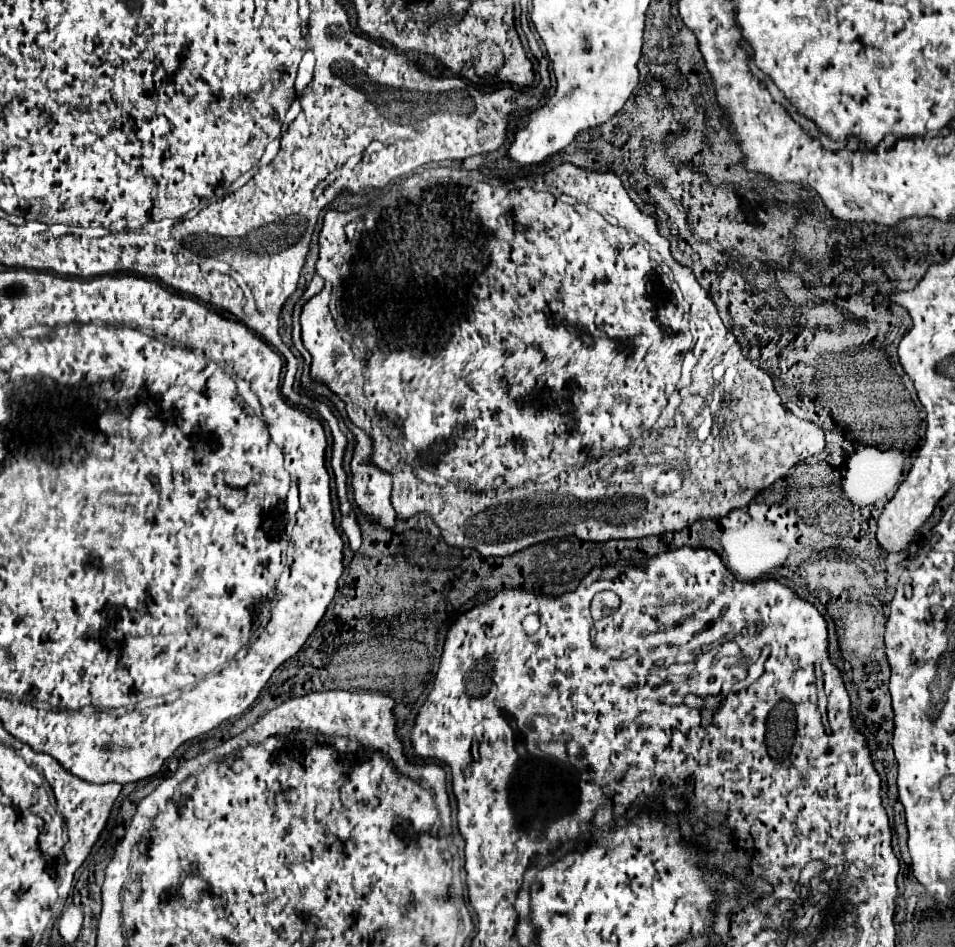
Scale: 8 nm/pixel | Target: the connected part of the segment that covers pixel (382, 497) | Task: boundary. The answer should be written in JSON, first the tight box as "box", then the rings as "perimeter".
{"box":[310,383,396,529],"perimeter":[[[312,383],[310,395],[312,395],[312,397],[326,397],[326,399],[330,399],[330,401],[336,405],[336,409],[340,411],[340,415],[342,415],[346,427],[354,433],[356,447],[354,447],[354,457],[352,457],[352,463],[350,463],[350,465],[352,465],[352,489],[354,489],[356,507],[368,517],[368,523],[378,525],[378,527],[382,527],[382,529],[392,529],[392,527],[396,525],[396,511],[394,511],[394,507],[392,507],[392,503],[390,503],[392,479],[390,479],[388,473],[384,473],[384,471],[380,471],[378,467],[370,465],[370,461],[368,461],[368,459],[370,459],[370,453],[372,453],[370,437],[368,437],[364,431],[360,431],[358,427],[352,425],[352,421],[348,419],[348,415],[346,415],[346,411],[344,411],[344,403],[342,403],[328,387],[324,387],[324,385],[320,385],[320,383]]]}

